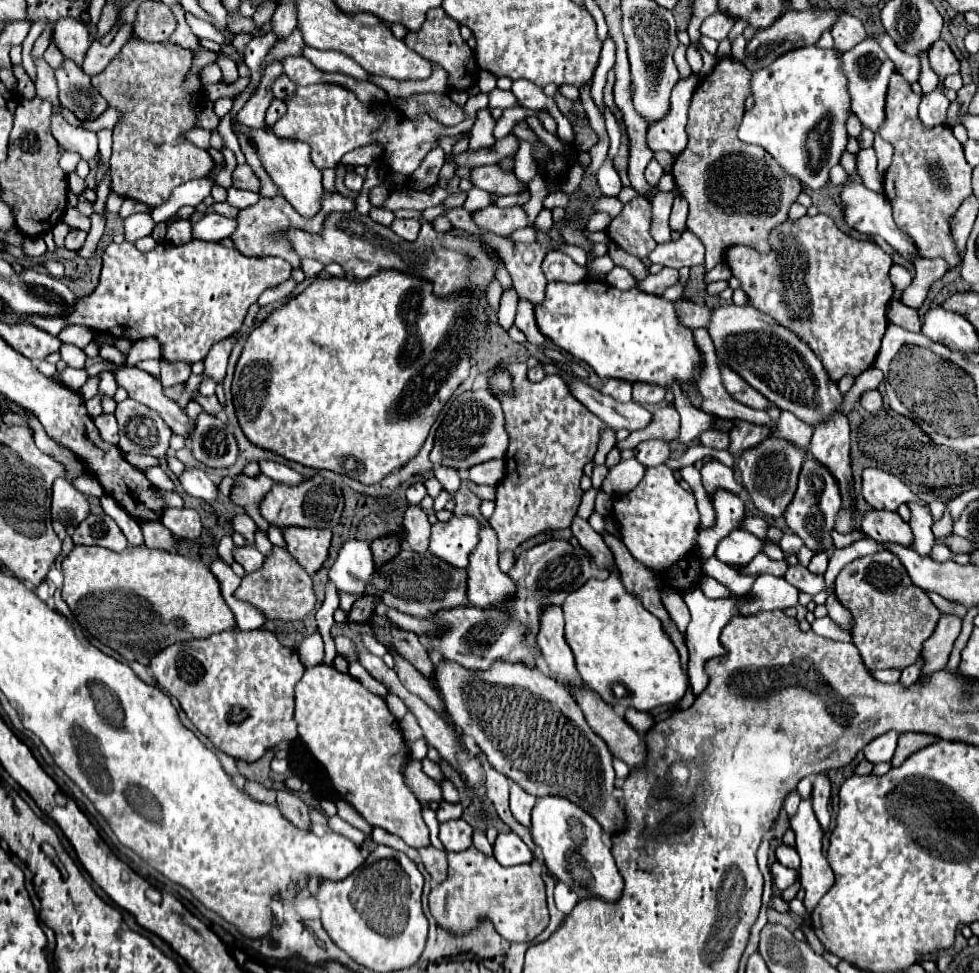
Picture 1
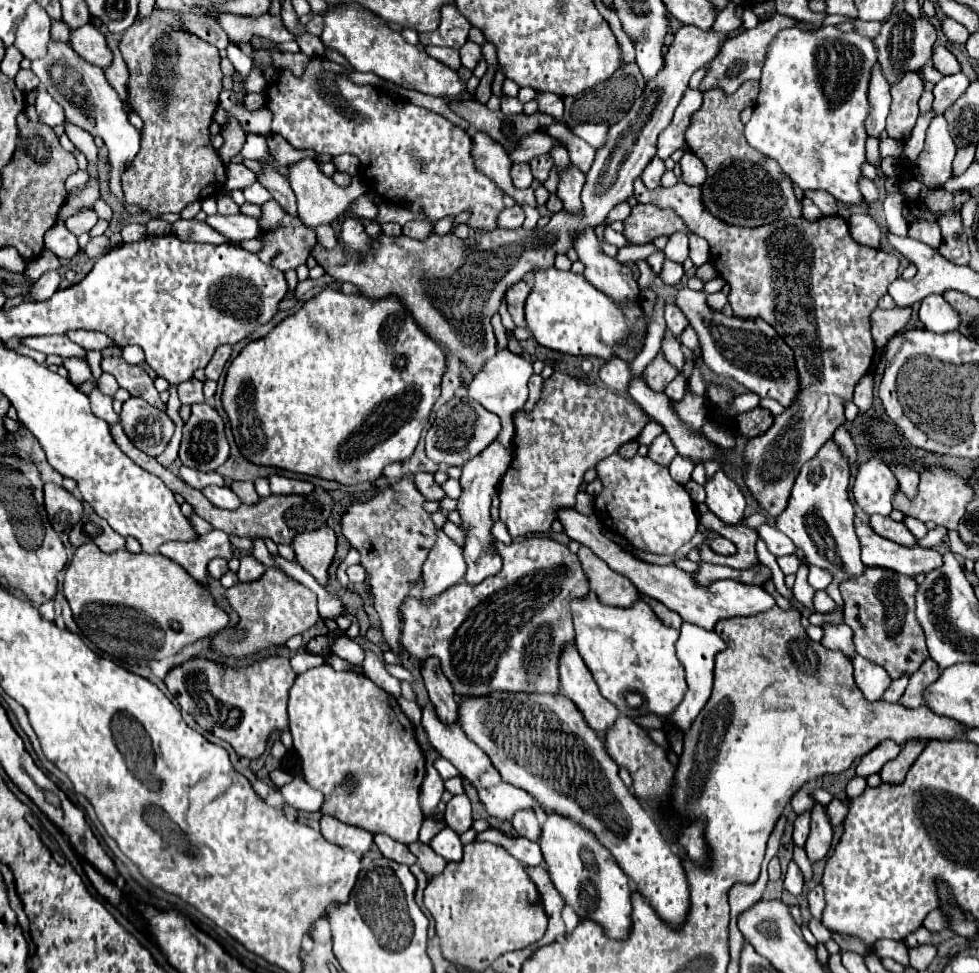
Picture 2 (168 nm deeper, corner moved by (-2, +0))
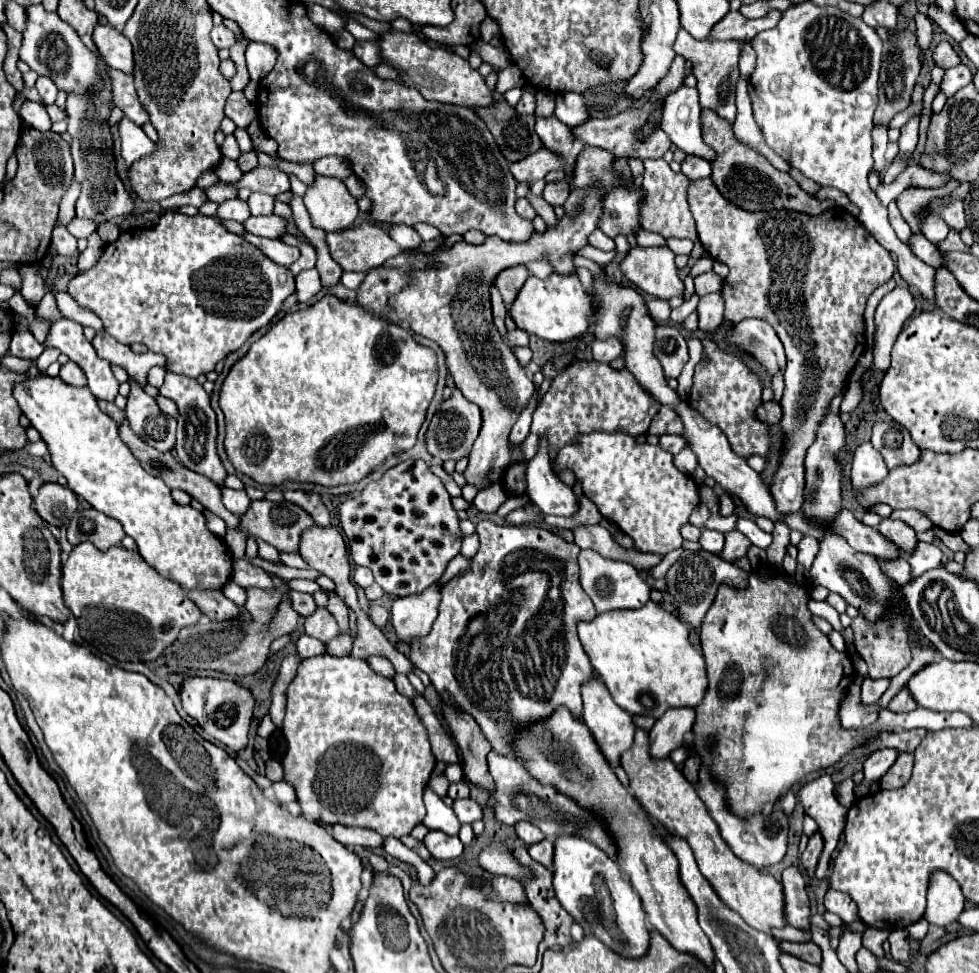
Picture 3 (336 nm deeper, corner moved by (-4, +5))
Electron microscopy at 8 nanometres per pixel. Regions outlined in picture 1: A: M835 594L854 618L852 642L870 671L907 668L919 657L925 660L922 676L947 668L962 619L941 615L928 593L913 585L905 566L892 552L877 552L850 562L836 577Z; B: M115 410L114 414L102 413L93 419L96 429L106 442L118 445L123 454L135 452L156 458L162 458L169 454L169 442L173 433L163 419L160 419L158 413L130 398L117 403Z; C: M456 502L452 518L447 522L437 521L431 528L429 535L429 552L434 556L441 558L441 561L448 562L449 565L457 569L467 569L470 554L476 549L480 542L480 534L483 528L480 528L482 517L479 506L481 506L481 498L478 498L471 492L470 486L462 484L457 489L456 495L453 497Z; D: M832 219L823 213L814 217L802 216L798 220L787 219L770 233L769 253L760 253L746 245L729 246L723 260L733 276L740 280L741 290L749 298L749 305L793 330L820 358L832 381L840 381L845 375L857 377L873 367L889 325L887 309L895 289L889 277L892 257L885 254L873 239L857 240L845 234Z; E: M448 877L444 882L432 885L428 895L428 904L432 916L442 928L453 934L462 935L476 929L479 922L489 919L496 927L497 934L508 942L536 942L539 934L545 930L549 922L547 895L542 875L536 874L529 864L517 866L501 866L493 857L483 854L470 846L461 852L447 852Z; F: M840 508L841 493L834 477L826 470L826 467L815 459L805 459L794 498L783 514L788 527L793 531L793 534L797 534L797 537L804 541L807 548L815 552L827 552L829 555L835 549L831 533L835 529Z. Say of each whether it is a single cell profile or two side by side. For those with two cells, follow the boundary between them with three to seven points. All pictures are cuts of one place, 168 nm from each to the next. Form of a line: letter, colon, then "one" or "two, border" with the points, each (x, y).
A: two, border (941, 615), (937, 619), (932, 633), (922, 644), (921, 656)
B: two, border (114, 414), (113, 416), (118, 425), (117, 444)
C: two, border (454, 515), (470, 514), (481, 520)
D: one
E: one
F: one

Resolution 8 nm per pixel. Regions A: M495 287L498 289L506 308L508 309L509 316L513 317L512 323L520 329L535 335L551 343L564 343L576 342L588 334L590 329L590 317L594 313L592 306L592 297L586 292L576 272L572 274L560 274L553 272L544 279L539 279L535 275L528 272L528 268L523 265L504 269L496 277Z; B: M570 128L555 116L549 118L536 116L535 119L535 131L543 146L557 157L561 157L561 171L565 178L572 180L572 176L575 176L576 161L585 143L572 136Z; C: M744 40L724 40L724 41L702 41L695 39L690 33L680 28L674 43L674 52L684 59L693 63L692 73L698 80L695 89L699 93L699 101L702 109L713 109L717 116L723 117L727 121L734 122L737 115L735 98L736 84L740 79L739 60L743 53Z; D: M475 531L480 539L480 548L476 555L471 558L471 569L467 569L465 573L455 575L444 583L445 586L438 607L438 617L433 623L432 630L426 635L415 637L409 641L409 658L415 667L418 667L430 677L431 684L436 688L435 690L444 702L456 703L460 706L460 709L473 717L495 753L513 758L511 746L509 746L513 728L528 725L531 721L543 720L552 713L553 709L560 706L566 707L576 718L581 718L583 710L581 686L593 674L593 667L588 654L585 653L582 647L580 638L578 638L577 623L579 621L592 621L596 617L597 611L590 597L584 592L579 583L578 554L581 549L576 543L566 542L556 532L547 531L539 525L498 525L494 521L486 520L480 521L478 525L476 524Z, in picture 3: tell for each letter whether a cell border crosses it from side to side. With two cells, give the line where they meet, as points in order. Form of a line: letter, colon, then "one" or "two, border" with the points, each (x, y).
A: two, border (529, 274), (518, 292), (508, 309)
B: one
C: one
D: one

